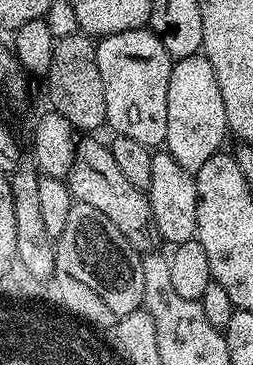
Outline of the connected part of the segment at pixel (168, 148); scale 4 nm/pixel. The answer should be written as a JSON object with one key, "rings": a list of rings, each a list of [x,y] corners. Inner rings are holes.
{"rings":[[[201,52],[177,58],[171,64],[170,78],[168,79],[168,135],[164,142],[165,152],[170,153],[172,159],[176,159],[176,163],[180,163],[180,167],[184,167],[184,171],[196,174],[200,171],[200,167],[204,167],[204,163],[208,163],[208,159],[212,159],[212,155],[216,155],[223,148],[222,140],[225,137],[228,137],[228,130],[226,128],[226,116],[224,115],[224,98],[220,96],[220,83],[216,83],[216,71],[212,67],[212,63],[208,63],[208,59]]]}

